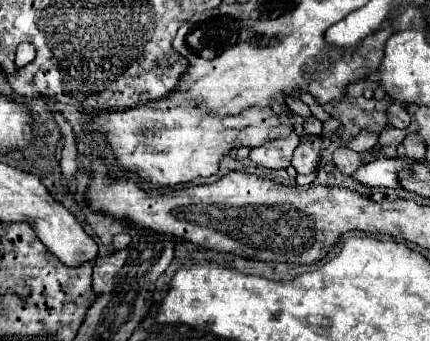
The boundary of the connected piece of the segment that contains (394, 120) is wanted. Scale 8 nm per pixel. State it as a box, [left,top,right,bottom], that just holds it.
[386,103,412,129]

